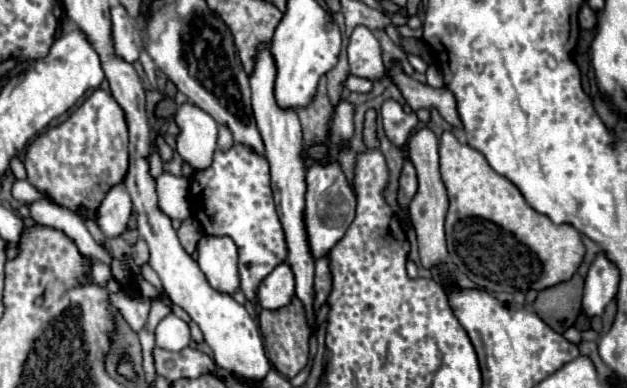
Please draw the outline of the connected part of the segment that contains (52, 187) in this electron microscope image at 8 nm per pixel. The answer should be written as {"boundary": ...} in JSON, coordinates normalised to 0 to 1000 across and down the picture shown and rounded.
{"boundary":[[[152,232],[104,314],[59,351],[40,392],[43,469],[81,521],[155,572],[155,541],[171,495],[203,454],[203,320],[196,284],[167,232]]]}

